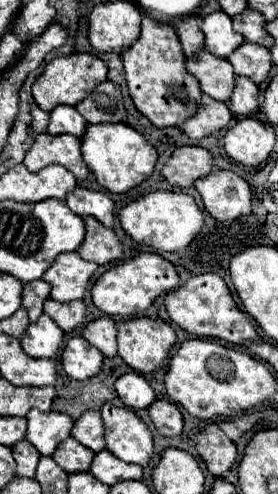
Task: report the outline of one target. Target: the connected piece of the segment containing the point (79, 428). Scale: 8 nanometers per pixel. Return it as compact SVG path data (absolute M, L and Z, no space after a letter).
M85 411L75 421L73 439L77 439L81 445L89 447L95 453L105 449L105 435L103 435L103 417L101 417L101 413L99 411Z

